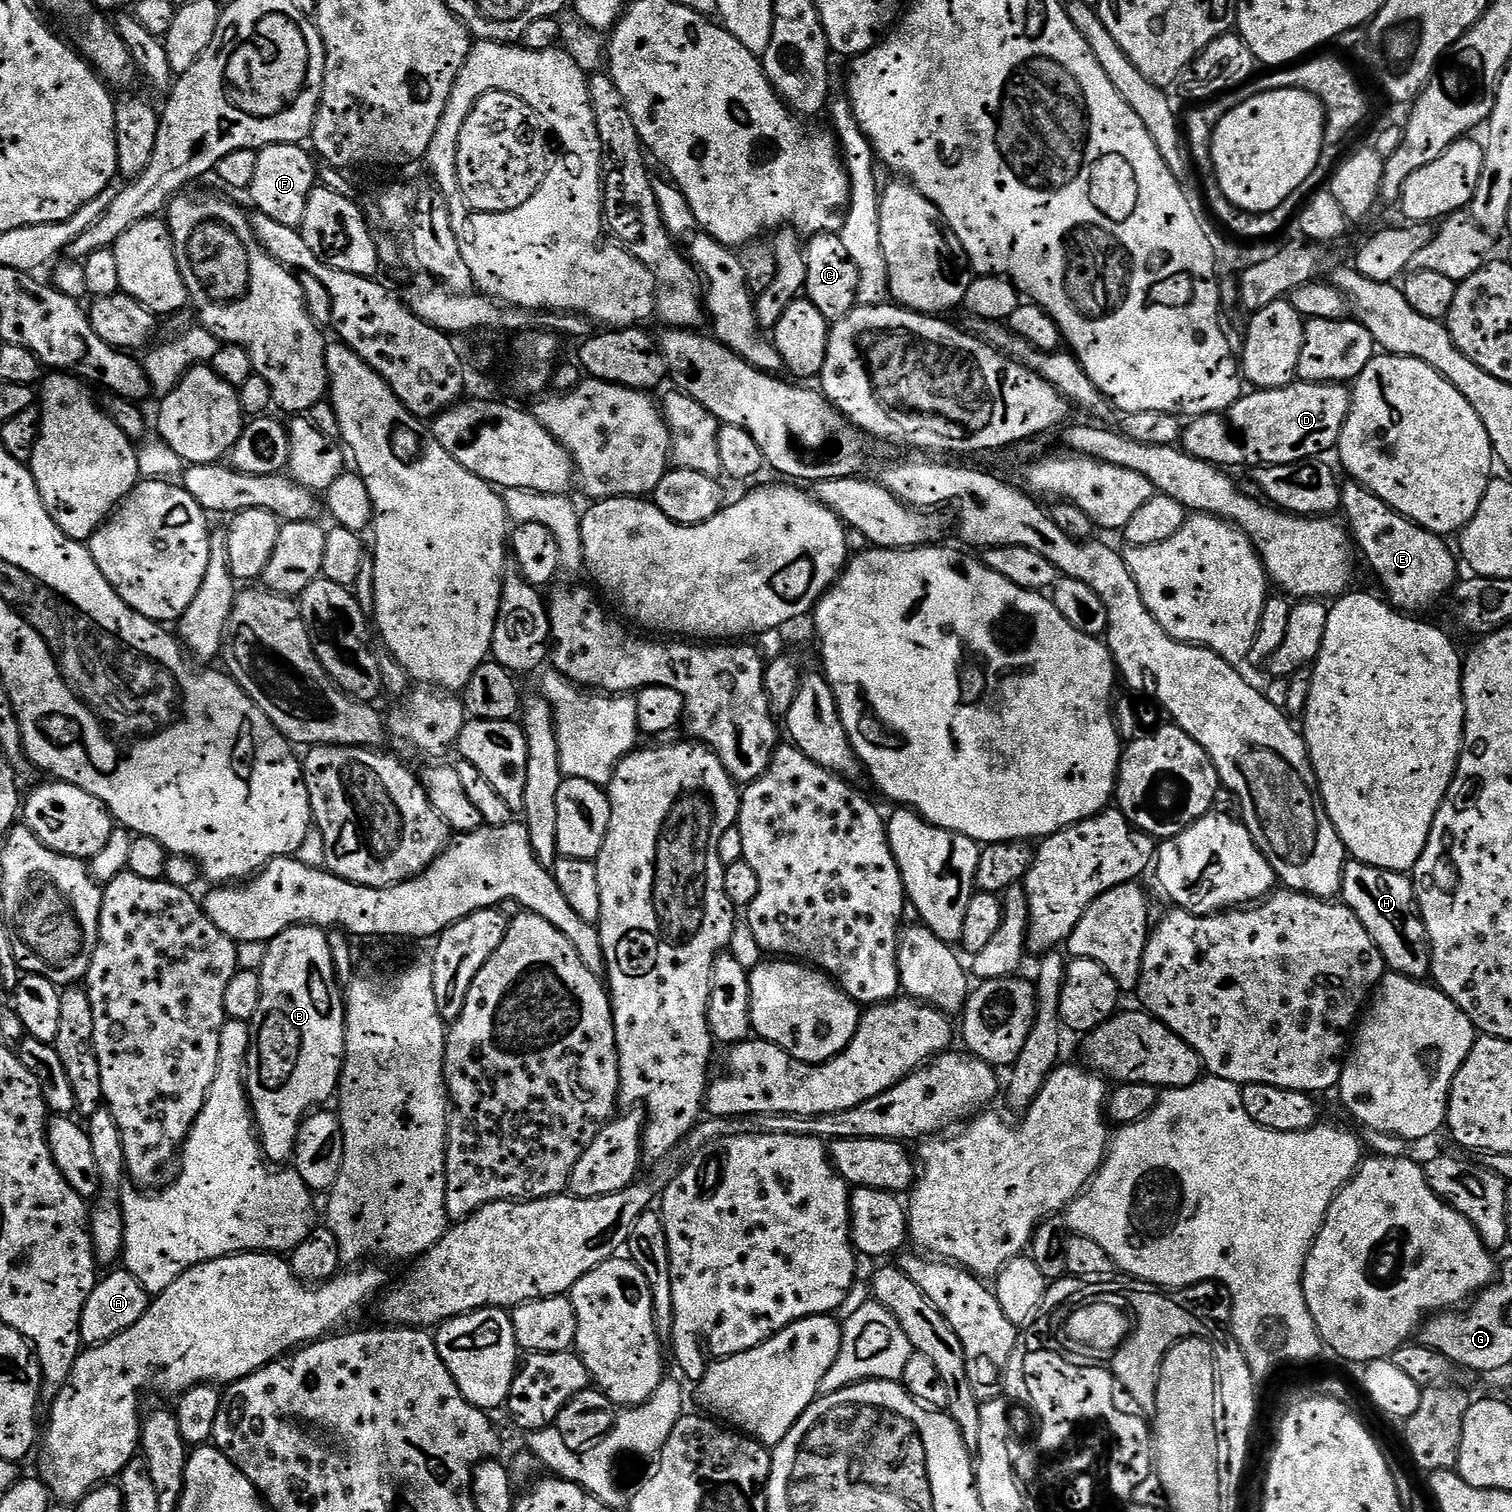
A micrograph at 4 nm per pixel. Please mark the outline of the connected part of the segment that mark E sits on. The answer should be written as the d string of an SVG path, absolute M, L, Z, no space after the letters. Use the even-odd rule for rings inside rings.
M1355 482L1341 487L1340 508L1355 547L1364 551L1373 574L1388 591L1387 599L1393 608L1405 614L1420 614L1423 608L1432 607L1442 596L1447 597L1451 593L1458 580L1458 556L1453 549L1453 553L1448 549L1443 535L1407 520L1369 488Z

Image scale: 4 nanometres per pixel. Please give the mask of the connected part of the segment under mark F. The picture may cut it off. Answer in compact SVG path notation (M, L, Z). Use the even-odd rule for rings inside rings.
M268 144L256 154L258 166L250 189L250 197L256 203L255 211L274 218L274 222L282 222L282 226L300 228L303 225L306 202L318 184L317 161L313 153L305 148L300 144Z

